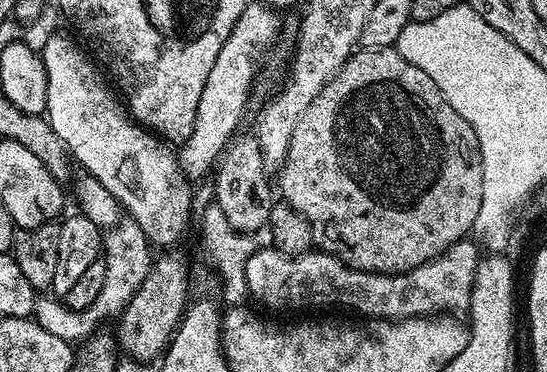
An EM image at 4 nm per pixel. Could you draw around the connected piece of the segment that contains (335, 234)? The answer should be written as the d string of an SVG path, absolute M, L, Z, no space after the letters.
M397 47L368 48L355 51L342 67L312 98L312 104L304 114L300 114L300 122L296 122L296 130L292 130L292 142L288 146L288 158L282 164L280 173L282 179L282 196L285 203L292 206L304 218L308 218L308 226L312 226L315 245L321 251L330 253L337 260L343 260L349 268L361 272L379 272L380 274L396 274L416 270L416 266L424 266L429 260L443 256L453 244L467 239L471 235L476 214L480 214L480 198L484 190L484 170L482 169L482 155L476 134L472 126L456 110L452 110L450 103L442 97L441 90L420 70L420 66L412 66L398 52Z

